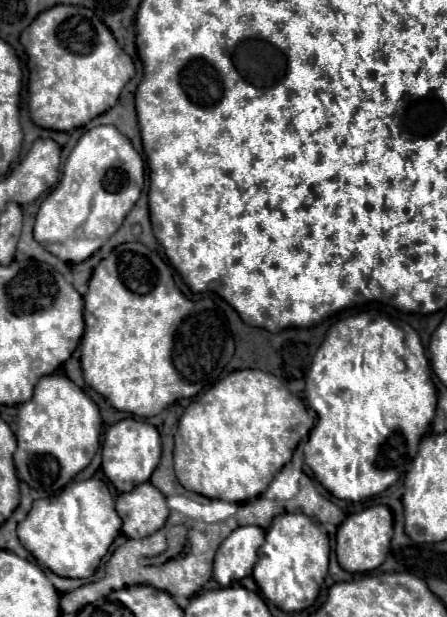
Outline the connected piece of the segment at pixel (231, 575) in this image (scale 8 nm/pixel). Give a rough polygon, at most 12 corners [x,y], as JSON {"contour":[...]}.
{"contour":[[238,527],[214,557],[228,587],[252,575],[264,529]]}

